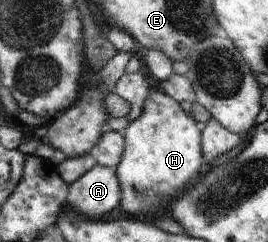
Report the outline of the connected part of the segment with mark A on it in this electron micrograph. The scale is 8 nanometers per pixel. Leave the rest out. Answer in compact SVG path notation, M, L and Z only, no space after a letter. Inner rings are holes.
M101 165L91 168L84 176L71 182L67 188L67 198L65 198L65 209L76 212L79 216L89 220L100 220L101 216L110 213L115 208L120 207L121 186L117 180L117 174Z

